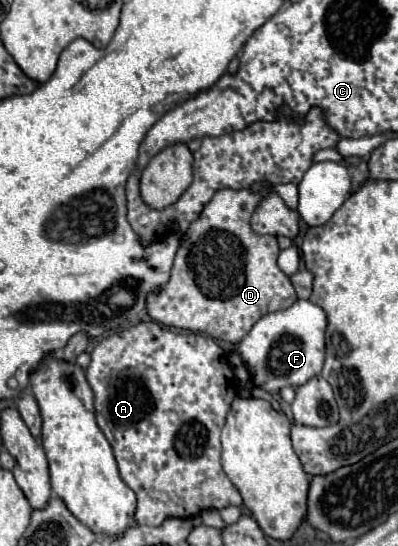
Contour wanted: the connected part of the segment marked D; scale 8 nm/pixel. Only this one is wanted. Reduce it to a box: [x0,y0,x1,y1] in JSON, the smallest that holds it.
[147,188,297,344]

